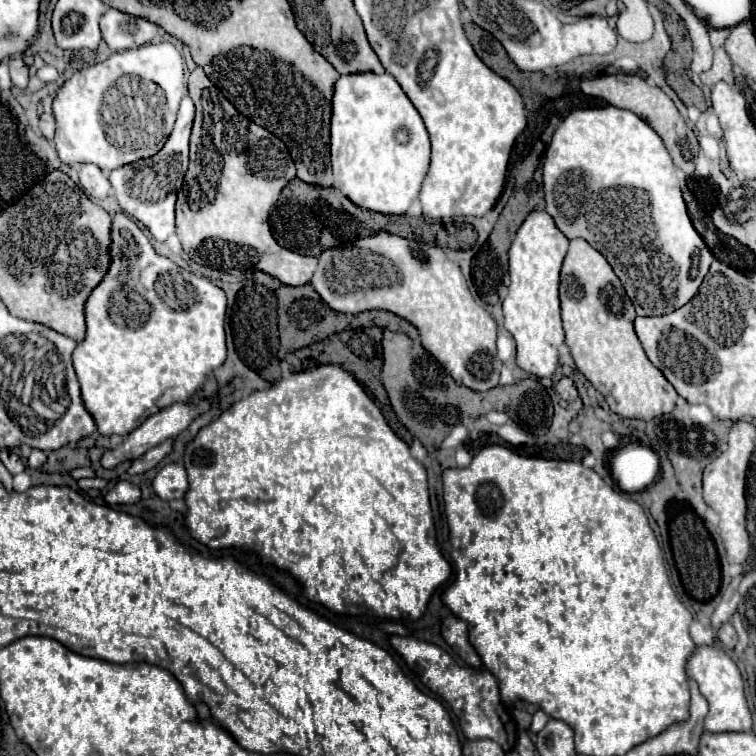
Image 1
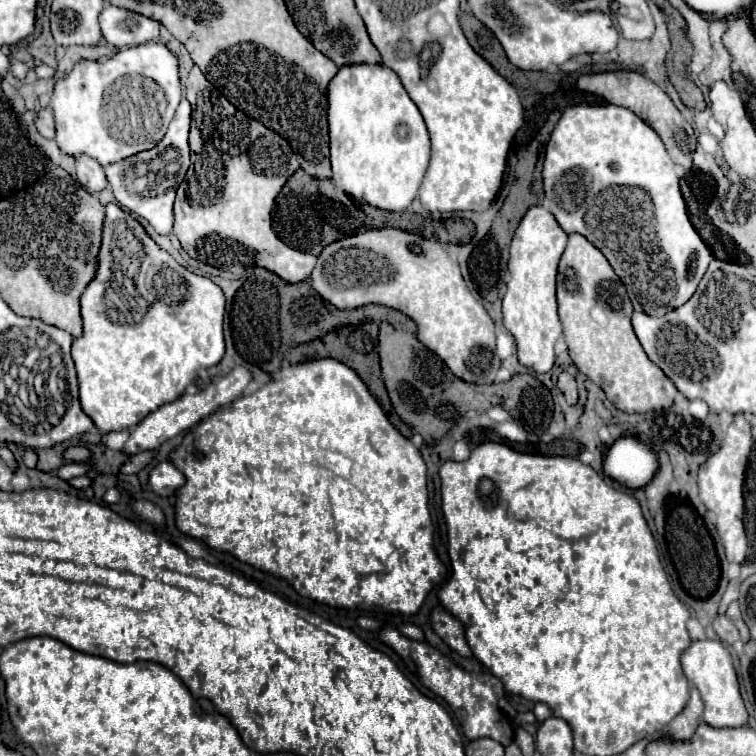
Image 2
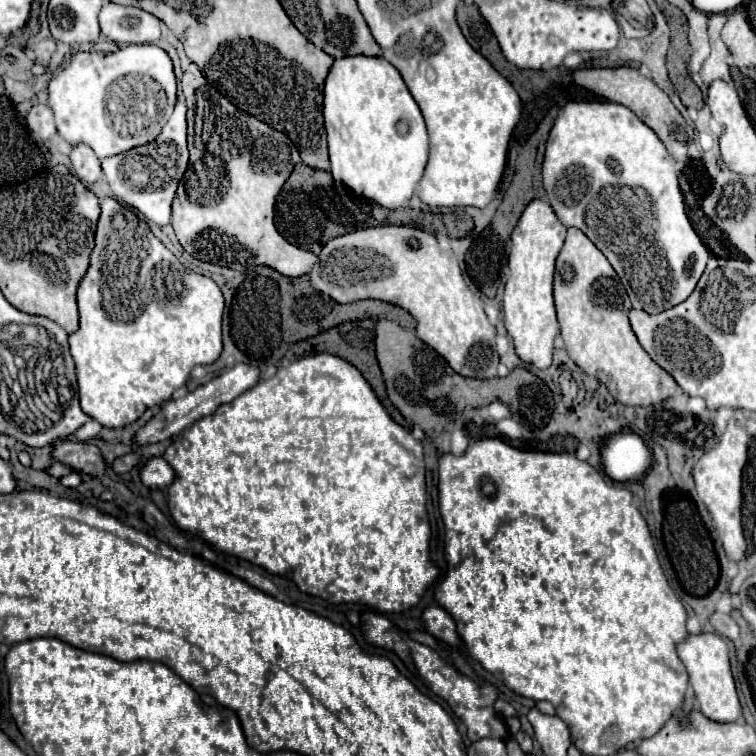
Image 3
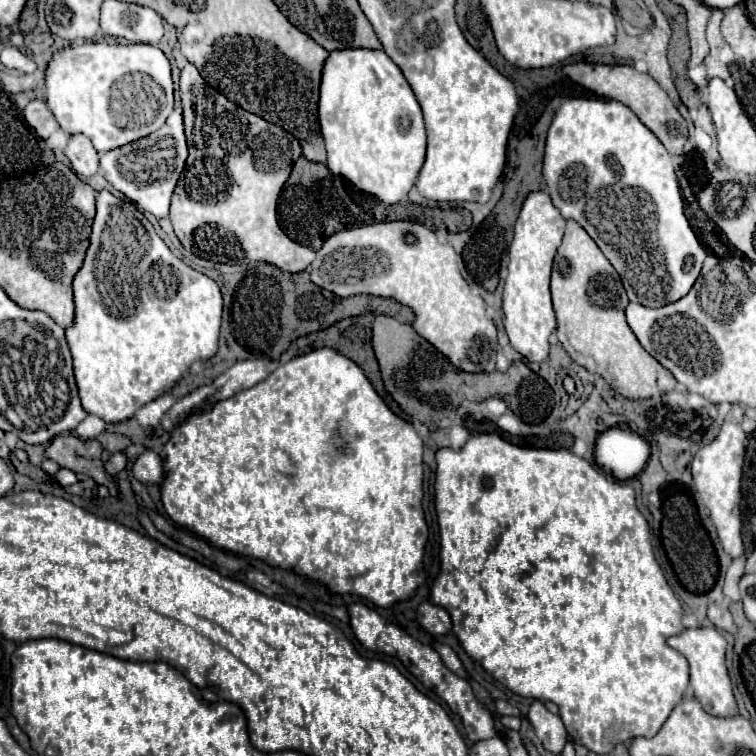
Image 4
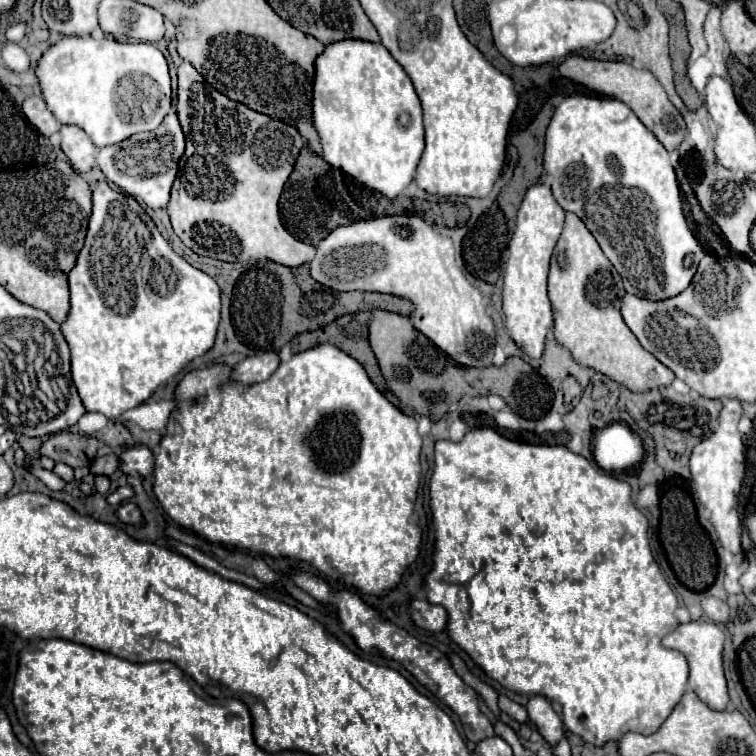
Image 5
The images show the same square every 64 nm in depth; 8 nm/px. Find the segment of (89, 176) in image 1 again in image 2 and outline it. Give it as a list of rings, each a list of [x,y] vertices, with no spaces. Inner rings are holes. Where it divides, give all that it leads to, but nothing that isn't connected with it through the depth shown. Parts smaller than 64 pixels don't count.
[[[86,154],[76,156],[76,174],[78,174],[80,186],[84,186],[88,192],[98,192],[108,186],[104,168]]]

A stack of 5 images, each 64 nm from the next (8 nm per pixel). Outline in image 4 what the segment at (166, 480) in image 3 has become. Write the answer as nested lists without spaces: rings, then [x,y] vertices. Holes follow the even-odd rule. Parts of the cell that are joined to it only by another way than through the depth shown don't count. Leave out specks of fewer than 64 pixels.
[[[144,450],[134,462],[132,462],[132,474],[134,478],[138,478],[140,482],[152,482],[152,484],[160,484],[164,470],[162,470],[162,462],[160,456],[152,450]]]

